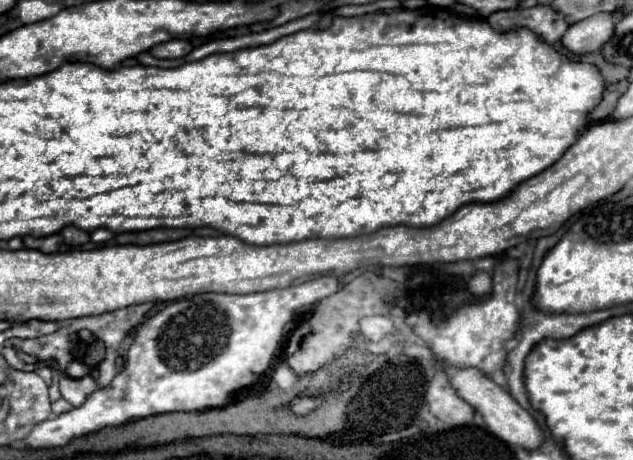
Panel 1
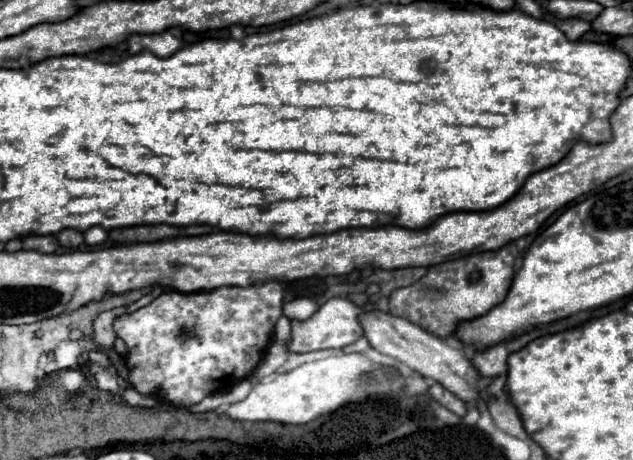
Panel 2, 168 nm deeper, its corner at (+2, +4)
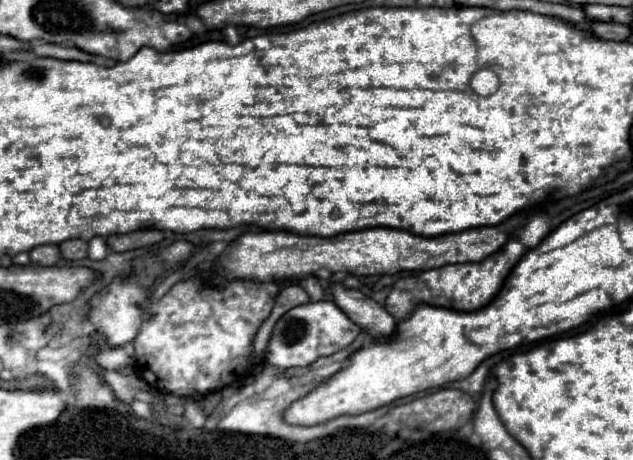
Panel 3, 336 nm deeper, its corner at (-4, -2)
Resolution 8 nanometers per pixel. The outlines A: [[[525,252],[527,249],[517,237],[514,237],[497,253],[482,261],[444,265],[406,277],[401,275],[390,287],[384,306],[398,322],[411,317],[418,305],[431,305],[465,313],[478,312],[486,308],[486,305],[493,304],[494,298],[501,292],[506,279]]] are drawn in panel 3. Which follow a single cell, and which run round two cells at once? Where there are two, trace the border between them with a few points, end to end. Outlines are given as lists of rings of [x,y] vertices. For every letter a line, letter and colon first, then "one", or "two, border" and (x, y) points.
A: one

